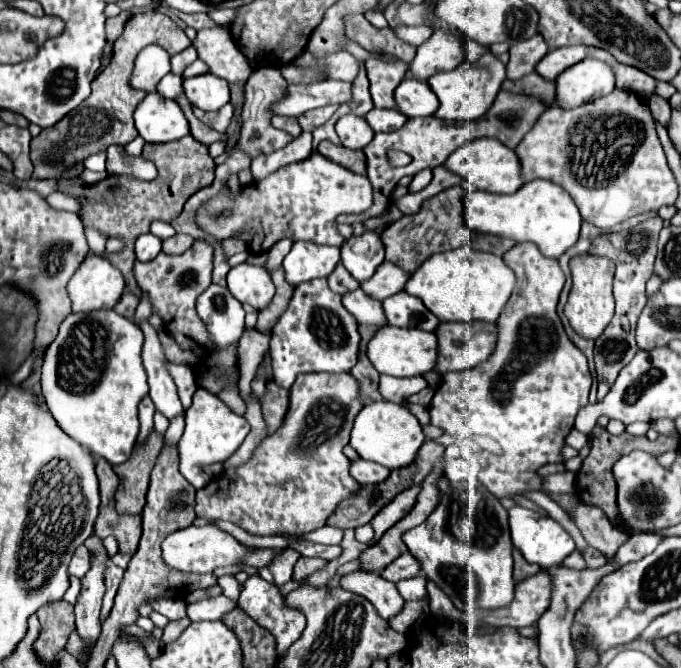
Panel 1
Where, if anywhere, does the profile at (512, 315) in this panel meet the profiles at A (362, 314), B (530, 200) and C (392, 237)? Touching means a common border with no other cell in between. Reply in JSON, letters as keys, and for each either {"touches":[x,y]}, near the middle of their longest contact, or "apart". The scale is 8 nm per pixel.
{"A":"apart","B":{"touches":[538,248]},"C":{"touches":[508,249]}}

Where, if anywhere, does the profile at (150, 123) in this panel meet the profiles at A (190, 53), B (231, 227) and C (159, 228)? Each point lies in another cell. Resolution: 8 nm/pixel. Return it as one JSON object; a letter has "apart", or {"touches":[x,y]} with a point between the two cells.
{"A":"apart","B":"apart","C":"apart"}

